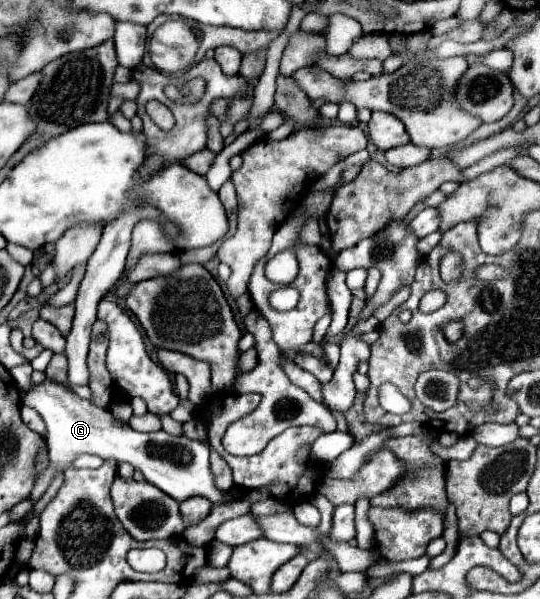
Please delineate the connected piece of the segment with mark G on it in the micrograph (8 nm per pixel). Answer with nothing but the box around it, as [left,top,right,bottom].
[22,376,224,504]

